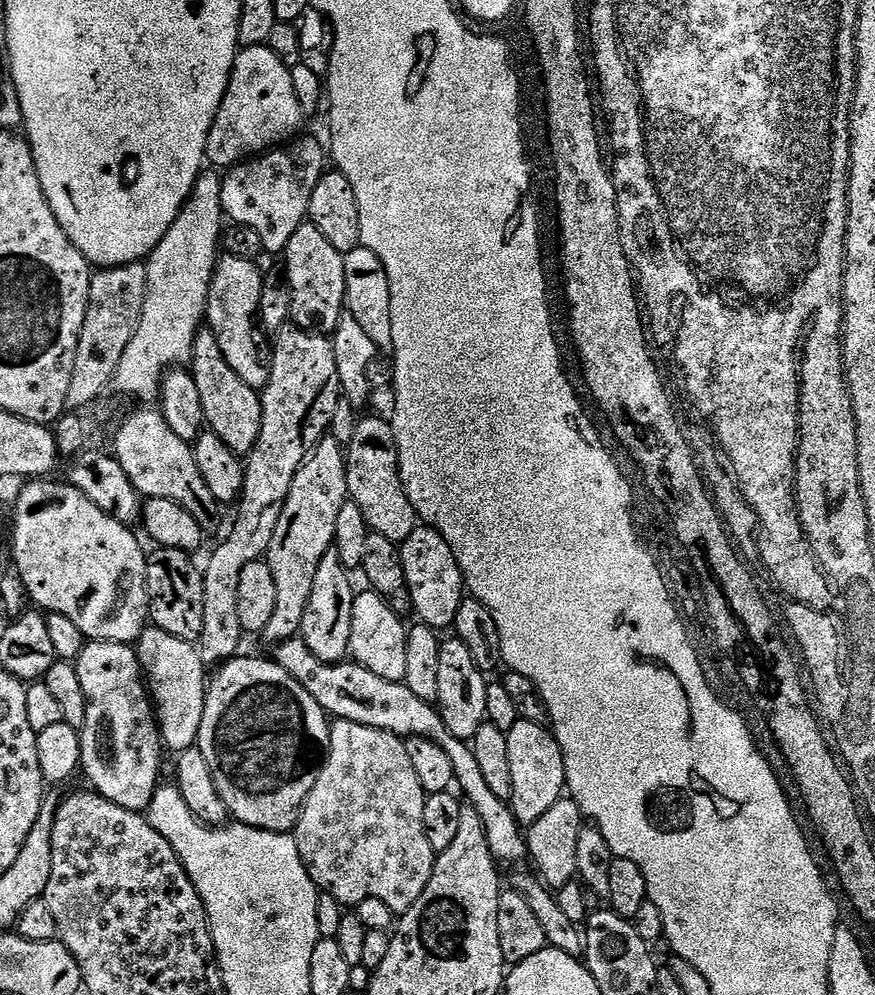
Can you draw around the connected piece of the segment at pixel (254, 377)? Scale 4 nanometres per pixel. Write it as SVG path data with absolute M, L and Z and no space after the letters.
M240 256L219 257L216 271L212 274L212 283L208 286L208 307L206 309L206 324L211 328L214 338L218 338L218 350L222 350L222 358L230 362L230 370L246 382L246 386L257 390L263 390L268 384L269 365L266 363L266 356L260 353L260 344L256 341L258 333L258 316L260 311L260 299L264 289L265 277L260 276L260 272L248 260L243 260Z

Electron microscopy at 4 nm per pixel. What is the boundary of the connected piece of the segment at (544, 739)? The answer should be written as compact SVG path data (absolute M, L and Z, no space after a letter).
M519 720L515 726L508 731L508 745L510 746L510 778L514 778L514 790L512 791L512 813L521 825L530 826L546 814L550 806L554 806L566 792L566 781L564 779L564 756L560 753L560 744L555 735L545 725L535 724L529 720Z

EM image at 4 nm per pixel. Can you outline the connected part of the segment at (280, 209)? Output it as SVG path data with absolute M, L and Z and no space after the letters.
M303 136L293 139L287 146L269 150L227 169L223 177L220 195L223 215L233 224L245 224L250 230L258 230L261 242L267 241L268 236L272 236L277 246L290 242L294 230L305 223L310 194L326 171L325 145L323 148L314 137Z

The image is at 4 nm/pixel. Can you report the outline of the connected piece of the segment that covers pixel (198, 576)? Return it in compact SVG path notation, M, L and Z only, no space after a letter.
M153 547L147 553L148 615L155 627L174 638L199 641L204 613L204 573L196 569L189 553L173 548Z

